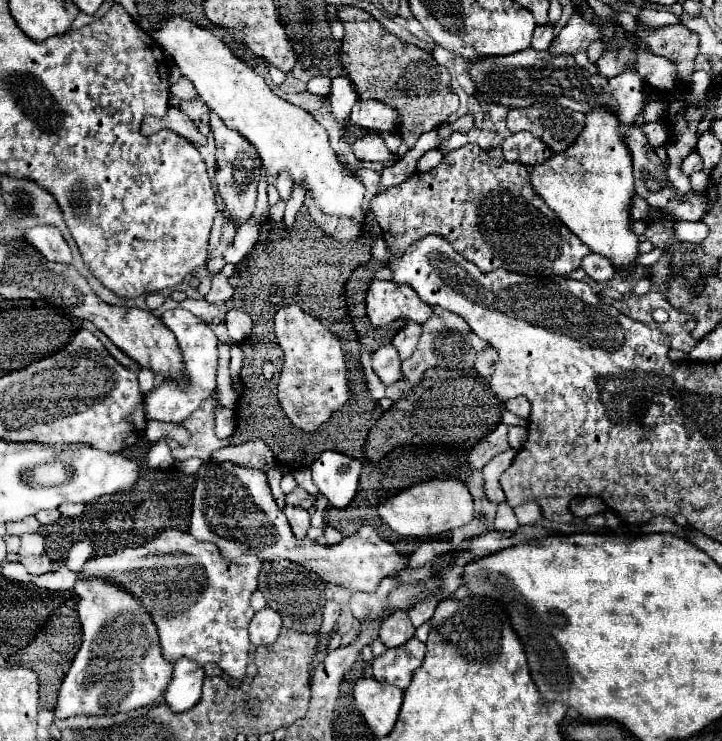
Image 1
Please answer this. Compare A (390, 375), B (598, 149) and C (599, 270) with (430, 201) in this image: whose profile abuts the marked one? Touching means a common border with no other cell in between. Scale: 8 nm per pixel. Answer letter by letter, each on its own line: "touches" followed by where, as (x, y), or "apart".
A: apart
B: touches (556, 214)
C: touches (584, 257)

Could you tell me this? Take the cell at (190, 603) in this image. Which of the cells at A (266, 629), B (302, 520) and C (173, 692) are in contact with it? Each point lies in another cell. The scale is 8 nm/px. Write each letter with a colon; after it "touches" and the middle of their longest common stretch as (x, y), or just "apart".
A: touches (248, 627)
B: apart
C: touches (191, 659)

